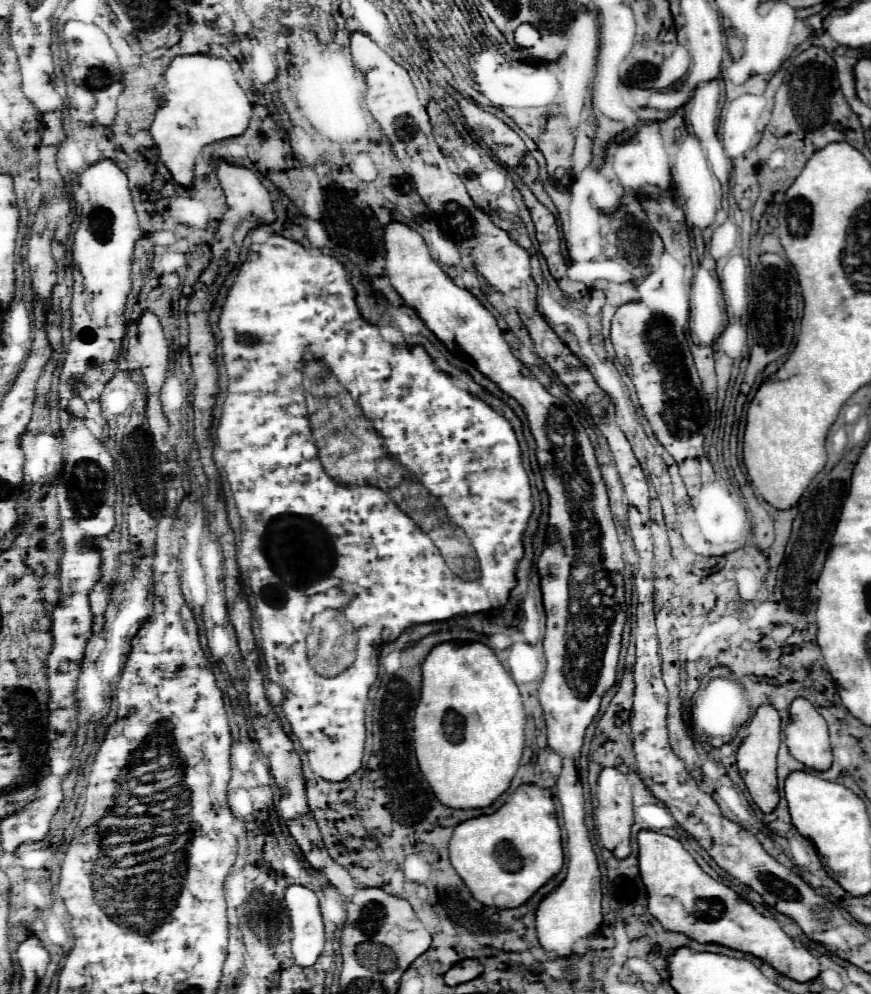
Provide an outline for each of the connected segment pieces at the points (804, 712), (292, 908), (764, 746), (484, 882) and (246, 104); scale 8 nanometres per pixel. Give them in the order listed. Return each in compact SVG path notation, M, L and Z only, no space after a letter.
M794 699L790 723L784 729L788 751L808 769L826 771L832 765L832 747L828 725L816 707L806 699Z
M290 885L284 901L292 923L294 959L300 967L310 967L324 949L324 925L318 895L304 885Z
M762 705L754 713L754 717L748 725L748 735L744 737L744 741L740 743L740 749L736 753L738 769L740 769L740 775L746 783L746 789L762 813L770 813L778 805L776 753L778 753L778 745L781 742L781 733L781 719L778 711L772 705Z
M520 785L500 809L456 825L450 839L450 863L470 893L488 907L520 907L562 869L562 837L556 809L538 785Z
M212 55L176 57L166 69L166 87L168 93L156 111L150 133L172 179L182 187L192 187L194 161L202 147L242 135L252 119L252 103L236 83L230 63Z

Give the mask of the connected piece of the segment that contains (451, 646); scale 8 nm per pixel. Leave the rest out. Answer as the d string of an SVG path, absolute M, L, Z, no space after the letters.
M446 641L436 645L422 663L422 695L414 715L414 750L422 775L446 807L476 809L492 805L510 785L524 751L526 713L518 685L498 661L496 653L480 643Z

